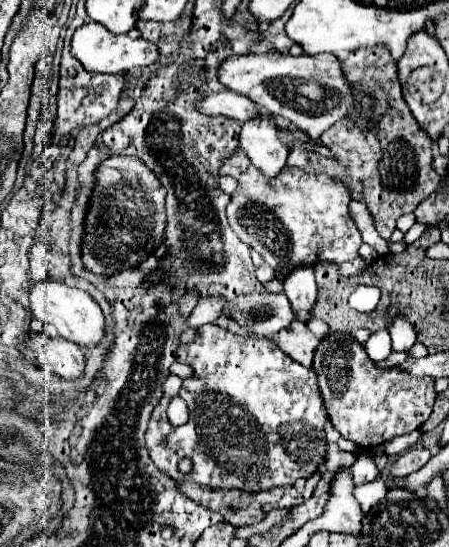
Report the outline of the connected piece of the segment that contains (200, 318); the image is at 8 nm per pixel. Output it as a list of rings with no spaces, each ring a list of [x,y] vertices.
[[[203,299],[199,305],[197,305],[197,309],[193,311],[195,313],[195,321],[191,321],[189,319],[189,327],[201,327],[201,325],[205,325],[205,323],[213,323],[219,315],[221,315],[221,309],[223,309],[223,301],[219,301],[219,299]]]

